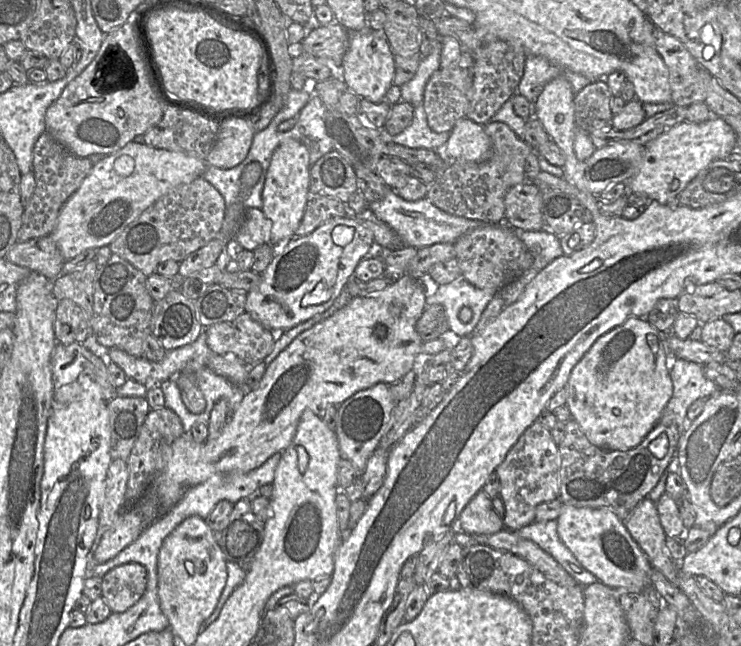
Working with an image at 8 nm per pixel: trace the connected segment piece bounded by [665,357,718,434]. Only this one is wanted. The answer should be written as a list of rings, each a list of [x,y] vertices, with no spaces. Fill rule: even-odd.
[[[673,357],[669,372],[673,394],[665,410],[674,418],[682,434],[692,422],[686,417],[690,405],[699,399],[707,400],[717,393],[718,387],[705,376],[703,366],[688,360]]]

